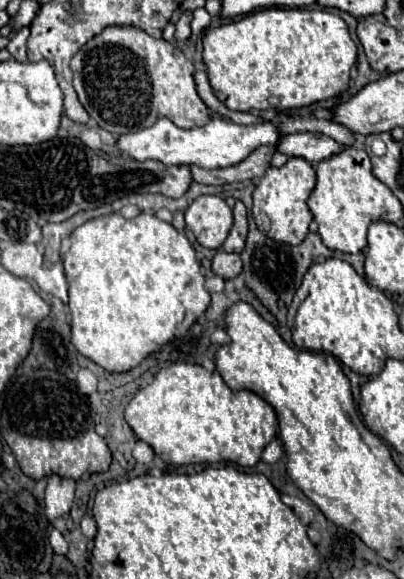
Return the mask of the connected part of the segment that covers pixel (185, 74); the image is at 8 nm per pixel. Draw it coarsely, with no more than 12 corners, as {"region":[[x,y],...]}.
{"region":[[137,26],[71,60],[79,102],[123,136],[209,122],[193,62]]}

